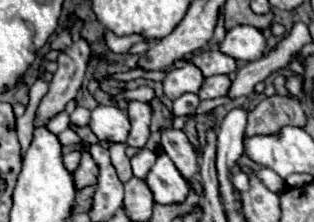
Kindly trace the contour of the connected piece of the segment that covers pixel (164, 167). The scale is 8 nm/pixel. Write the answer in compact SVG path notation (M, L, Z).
M164 150L156 152L158 160L154 162L154 168L150 168L146 176L146 186L150 188L154 200L158 204L172 204L182 202L188 194L188 184L184 176L174 168L174 162L170 156L166 156Z

